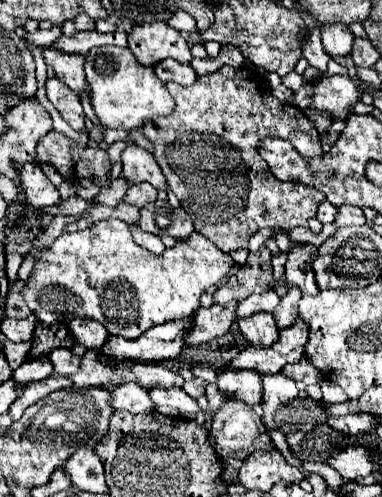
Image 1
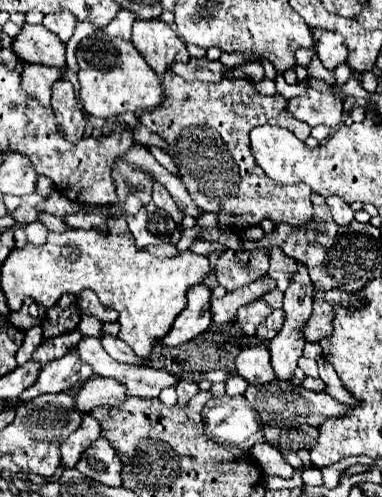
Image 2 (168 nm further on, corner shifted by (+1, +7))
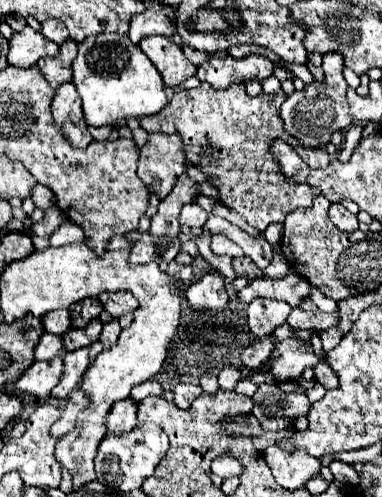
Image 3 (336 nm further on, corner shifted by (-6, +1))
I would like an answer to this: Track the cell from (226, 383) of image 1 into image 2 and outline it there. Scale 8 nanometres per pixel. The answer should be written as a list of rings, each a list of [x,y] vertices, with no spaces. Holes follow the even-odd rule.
[[[256,345],[256,347],[244,349],[236,357],[236,371],[248,383],[254,383],[254,385],[270,383],[272,379],[276,379],[276,373],[270,365],[270,353],[268,353],[266,345]]]

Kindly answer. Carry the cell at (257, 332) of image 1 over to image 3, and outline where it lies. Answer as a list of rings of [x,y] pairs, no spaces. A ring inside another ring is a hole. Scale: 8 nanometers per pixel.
[[[253,299],[249,303],[249,331],[255,337],[269,335],[275,327],[283,325],[287,319],[287,311],[291,311],[291,305],[275,299]]]

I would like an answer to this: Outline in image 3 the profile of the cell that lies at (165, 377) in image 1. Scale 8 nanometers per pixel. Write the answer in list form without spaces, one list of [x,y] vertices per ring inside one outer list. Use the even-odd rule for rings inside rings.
[[[111,319],[107,325],[103,325],[101,337],[99,337],[99,341],[103,343],[103,349],[111,349],[113,345],[117,345],[119,333],[121,333],[121,327],[119,327],[117,319]]]

